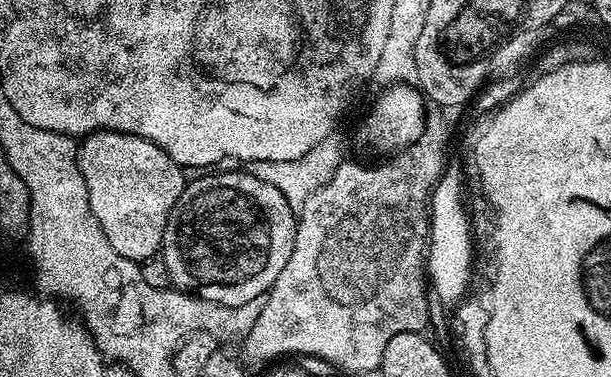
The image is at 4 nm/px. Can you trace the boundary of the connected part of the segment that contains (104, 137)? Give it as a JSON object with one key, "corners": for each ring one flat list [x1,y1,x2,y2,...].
{"corners":[[95,131,79,144,78,162,80,172,86,181,86,193,90,201,90,209,102,229,106,233,106,241,114,245,119,255,133,259,141,264,151,259,163,248,164,230,168,224,168,215,178,197,186,186,185,172,158,145,146,141,137,135,121,131]]}

